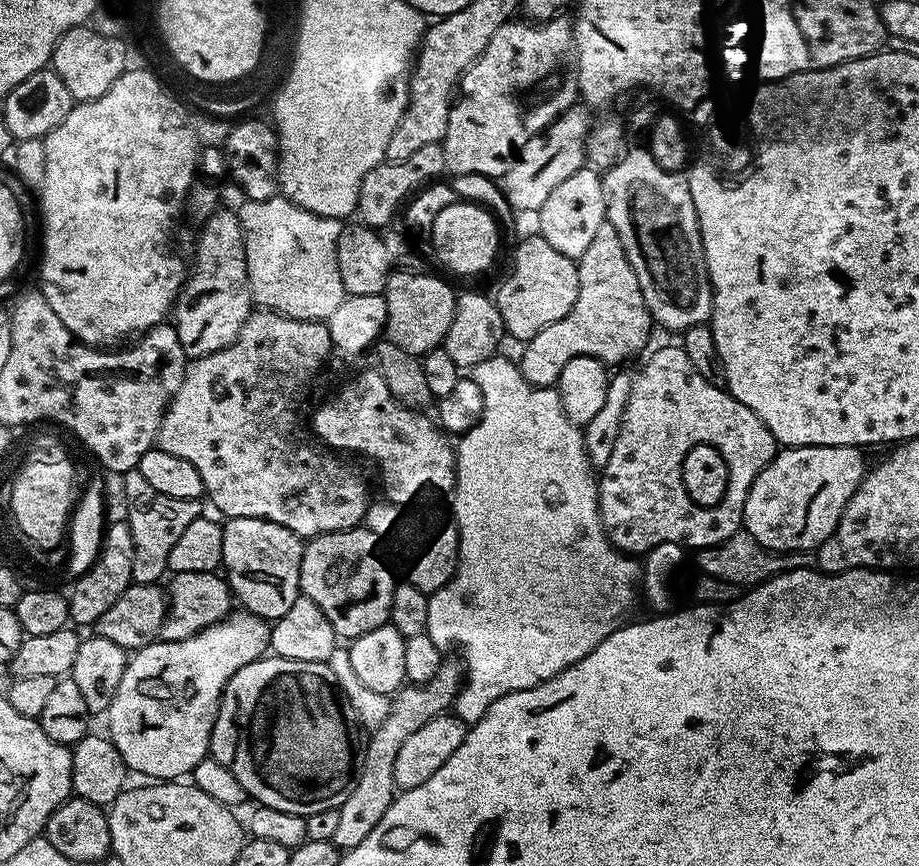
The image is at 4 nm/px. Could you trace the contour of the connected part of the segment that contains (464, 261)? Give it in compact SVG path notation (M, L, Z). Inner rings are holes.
M457 202L441 210L434 218L430 233L432 248L436 256L452 272L460 276L476 276L484 272L496 260L500 252L501 225L497 217L487 207L477 203Z

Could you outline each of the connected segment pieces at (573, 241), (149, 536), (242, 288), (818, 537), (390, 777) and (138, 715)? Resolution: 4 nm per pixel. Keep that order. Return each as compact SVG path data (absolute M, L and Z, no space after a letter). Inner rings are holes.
M585 166L570 174L570 178L560 183L550 194L550 198L546 198L546 202L540 207L538 219L539 235L544 236L546 242L554 246L554 250L573 258L586 254L598 226L606 223L604 181L601 173L595 167Z
M139 470L123 473L124 496L128 499L128 517L126 523L130 530L130 538L134 540L134 566L132 567L132 583L154 584L163 581L168 572L168 559L174 542L184 533L190 522L201 519L202 506L200 500L186 498L170 498L166 494L158 494L146 478L142 478Z
M220 206L205 220L208 221L205 222L204 229L200 232L200 242L196 246L196 262L193 266L191 263L190 275L187 277L174 309L174 327L178 334L178 342L182 342L182 350L189 358L209 356L218 350L229 348L236 341L244 323L254 311L250 278L246 266L244 231L240 225L239 215L233 209L231 212L230 209Z
M802 446L801 448L781 447L776 457L754 478L750 494L744 503L743 531L751 534L763 548L771 552L812 552L834 534L850 498L864 481L866 467L859 447L850 446Z
M441 663L438 674L434 674L430 682L419 686L405 686L391 697L390 714L387 715L386 722L371 733L362 752L364 761L360 767L358 782L350 789L350 798L346 798L346 802L342 802L339 809L341 815L332 839L337 848L347 850L358 846L358 842L364 841L366 834L370 834L370 830L374 830L374 826L382 822L382 814L390 810L398 795L394 782L394 761L398 759L398 750L402 750L402 742L406 742L406 738L410 738L414 730L426 726L426 722L447 713L453 707L456 695L460 693L462 672L453 664Z
M240 610L235 613L236 620L225 618L218 624L211 624L206 630L202 630L198 635L191 636L185 640L162 640L147 644L145 648L137 648L129 655L126 674L122 674L122 682L118 686L118 694L114 694L114 702L108 707L106 719L108 719L107 735L110 737L112 745L122 754L125 764L133 773L141 772L156 782L176 782L187 777L196 767L198 762L202 762L209 755L212 746L212 731L216 715L220 709L220 699L224 696L224 688L230 682L230 678L239 668L246 666L250 662L261 659L270 648L270 628L260 617L252 615L247 610Z

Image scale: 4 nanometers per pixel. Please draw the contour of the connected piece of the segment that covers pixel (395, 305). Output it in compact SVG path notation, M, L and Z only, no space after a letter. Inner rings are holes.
M396 270L388 277L388 286L383 293L388 307L387 331L392 332L395 345L413 354L433 352L444 342L446 330L454 318L457 293L444 280L428 276L427 271L405 272Z

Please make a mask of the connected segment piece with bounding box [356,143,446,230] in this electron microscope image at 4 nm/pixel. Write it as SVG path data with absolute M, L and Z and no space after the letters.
M443 143L434 146L426 146L418 150L418 154L406 158L402 162L384 160L366 178L362 178L362 190L358 194L356 212L358 213L359 223L367 224L369 228L384 230L389 227L392 219L397 219L402 205L419 189L437 178L443 177L446 172L446 154L444 153Z

